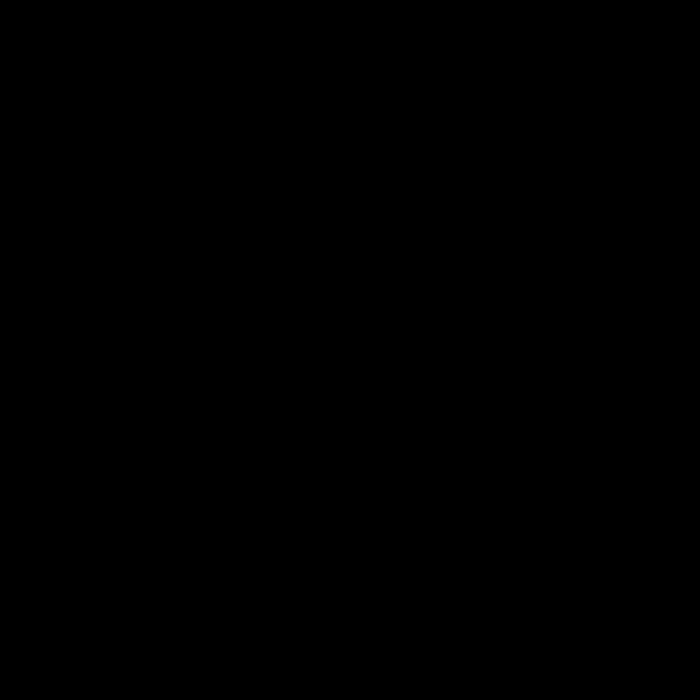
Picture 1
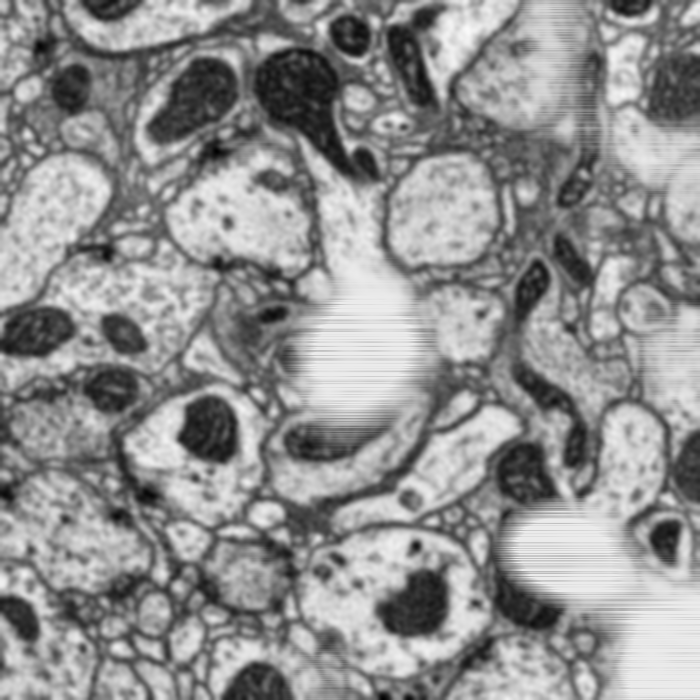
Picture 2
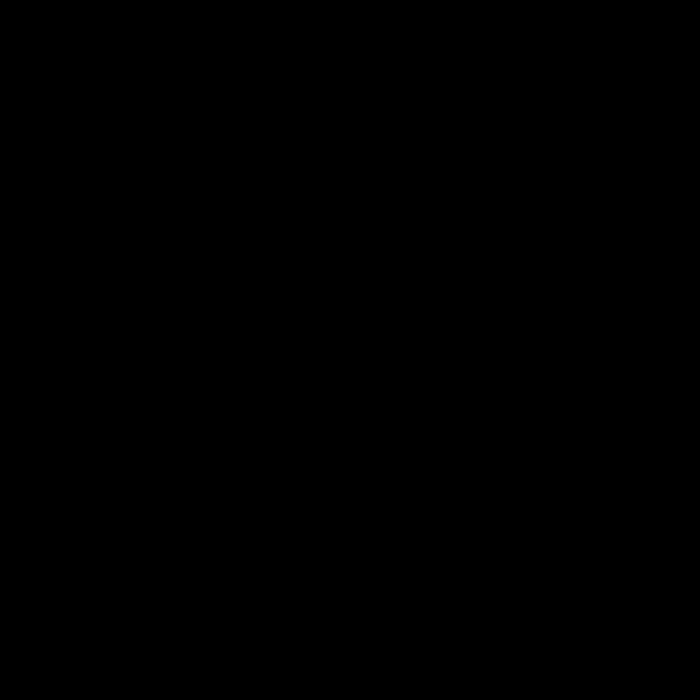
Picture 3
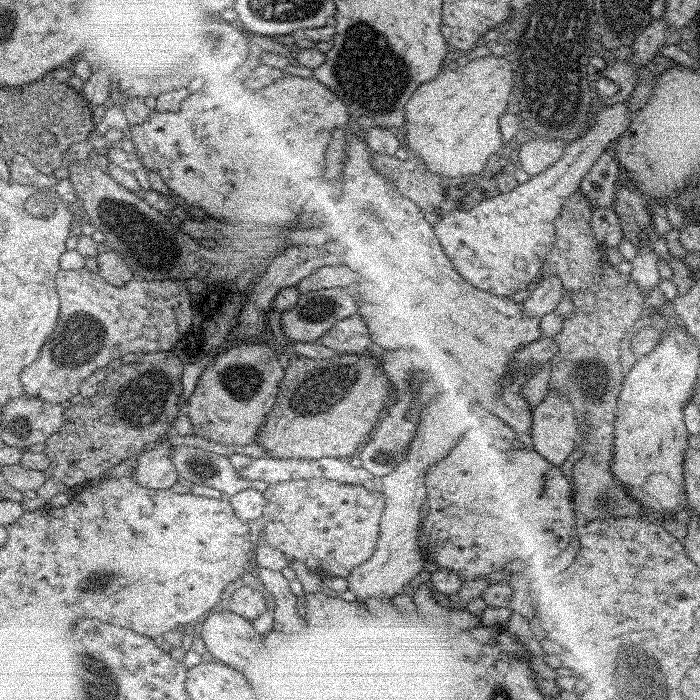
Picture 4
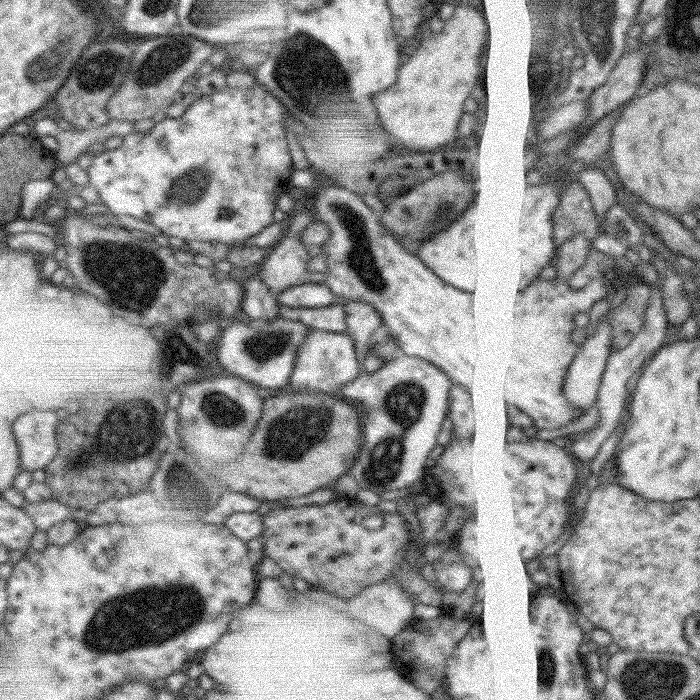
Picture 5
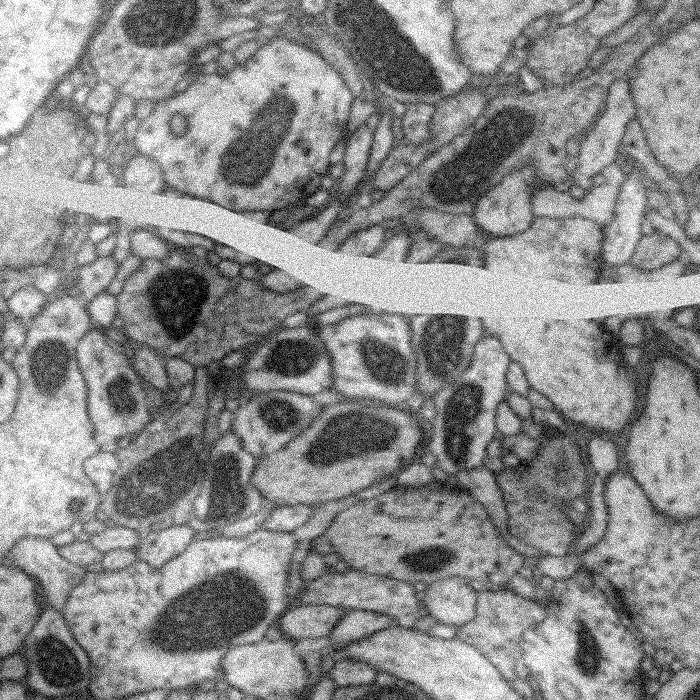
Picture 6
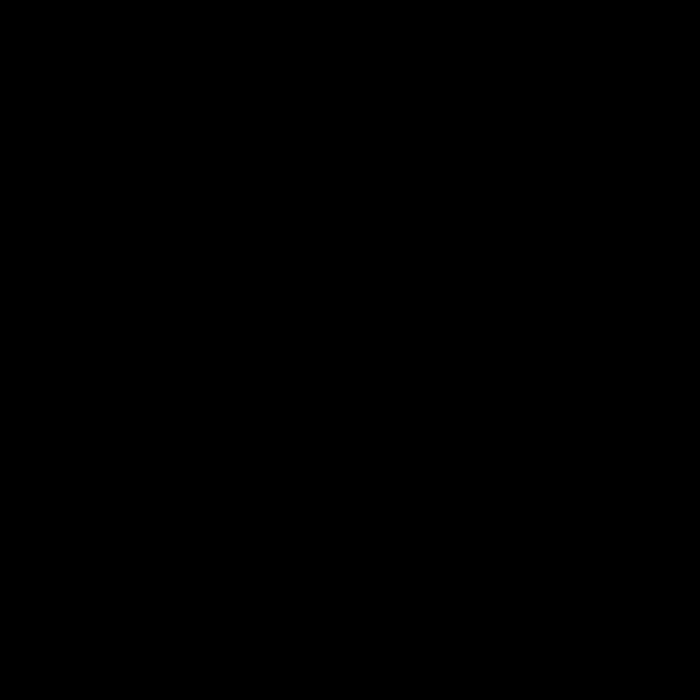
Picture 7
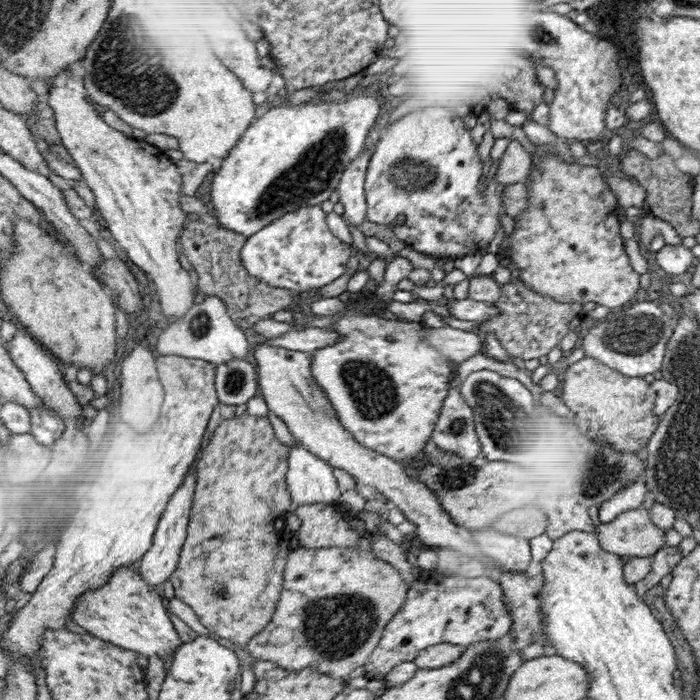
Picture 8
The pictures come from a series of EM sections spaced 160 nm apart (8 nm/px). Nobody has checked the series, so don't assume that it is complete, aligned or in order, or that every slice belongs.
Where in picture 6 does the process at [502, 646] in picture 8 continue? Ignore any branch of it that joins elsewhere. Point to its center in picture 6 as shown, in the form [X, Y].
[455, 675]

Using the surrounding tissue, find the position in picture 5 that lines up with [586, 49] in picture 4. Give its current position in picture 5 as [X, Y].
[564, 36]

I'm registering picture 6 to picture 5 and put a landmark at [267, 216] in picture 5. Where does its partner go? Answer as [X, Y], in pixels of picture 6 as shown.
[320, 177]

